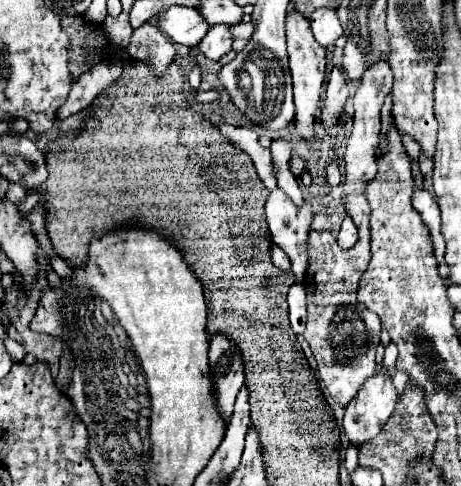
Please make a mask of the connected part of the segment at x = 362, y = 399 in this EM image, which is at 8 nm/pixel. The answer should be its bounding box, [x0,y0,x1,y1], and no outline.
[343,368,397,444]

